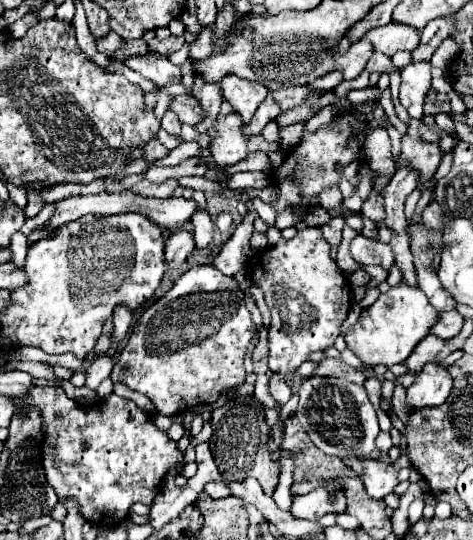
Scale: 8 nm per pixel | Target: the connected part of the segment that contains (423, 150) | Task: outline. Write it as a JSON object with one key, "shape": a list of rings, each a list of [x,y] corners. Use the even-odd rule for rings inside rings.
{"shape":[[[405,135],[403,141],[401,141],[401,155],[399,155],[397,165],[401,163],[401,159],[403,161],[409,159],[411,167],[419,169],[421,181],[425,181],[437,171],[437,167],[441,163],[439,145],[437,143],[425,143],[421,139],[413,139],[413,137]]]}

